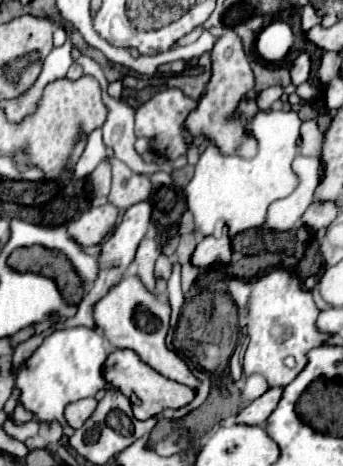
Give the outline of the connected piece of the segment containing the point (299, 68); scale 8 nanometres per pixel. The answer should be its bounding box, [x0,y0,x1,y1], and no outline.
[291,52,311,86]

